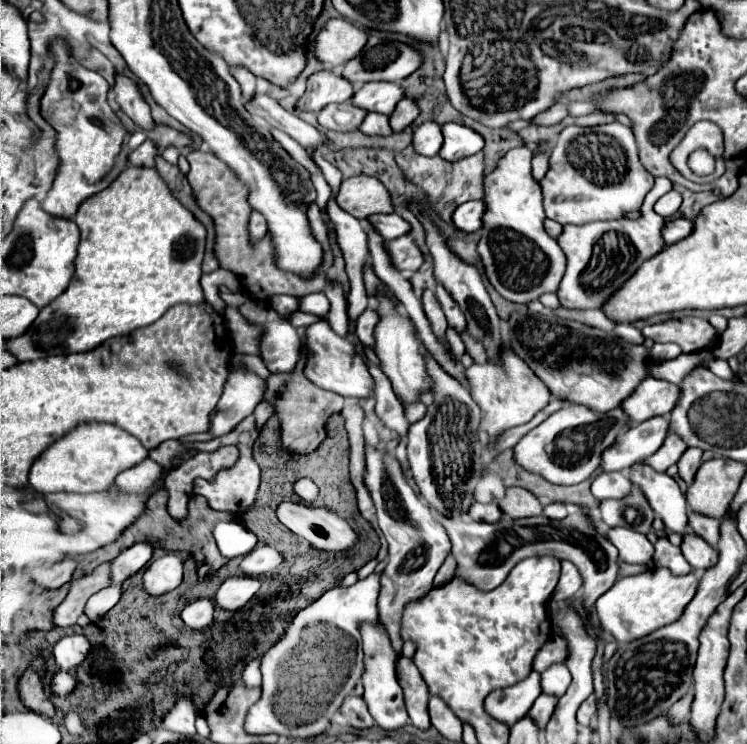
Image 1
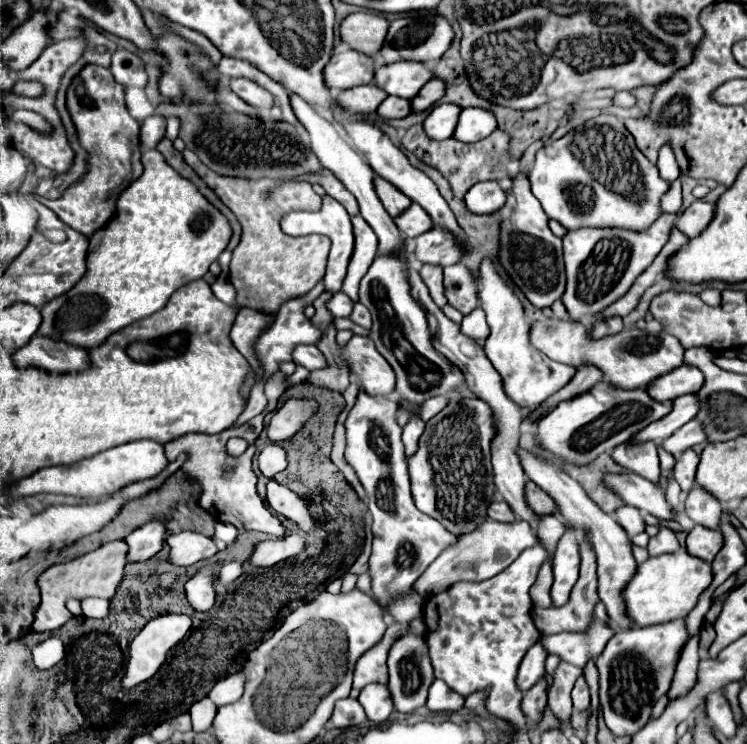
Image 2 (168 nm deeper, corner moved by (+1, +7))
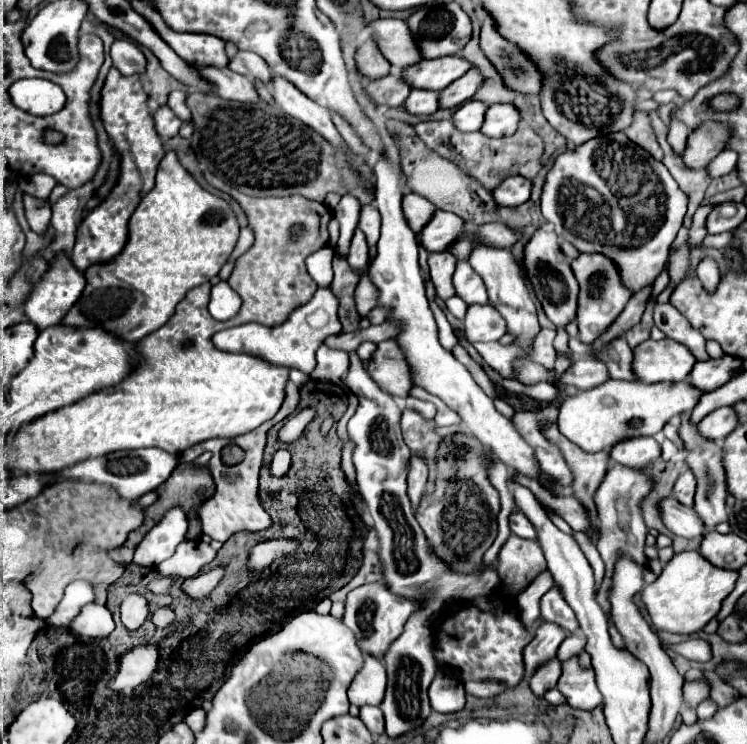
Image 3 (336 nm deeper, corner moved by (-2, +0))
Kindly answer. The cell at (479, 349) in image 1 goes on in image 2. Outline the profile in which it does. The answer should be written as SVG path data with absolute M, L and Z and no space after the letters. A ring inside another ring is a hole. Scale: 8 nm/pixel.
M476 307L472 313L464 315L464 319L460 323L460 329L462 329L464 335L468 335L474 341L488 339L488 323L484 319L484 309Z

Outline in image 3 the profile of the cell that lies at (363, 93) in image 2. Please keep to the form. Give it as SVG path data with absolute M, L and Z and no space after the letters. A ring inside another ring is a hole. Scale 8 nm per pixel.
M395 72L395 74L387 74L383 78L377 78L377 80L369 80L367 92L371 94L375 104L401 106L409 96L411 86L403 80L403 76L399 72Z

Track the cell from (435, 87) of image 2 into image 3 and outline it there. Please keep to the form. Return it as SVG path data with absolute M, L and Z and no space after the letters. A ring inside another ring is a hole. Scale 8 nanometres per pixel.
M469 70L467 74L463 74L461 78L457 78L455 82L451 82L451 86L447 86L441 92L441 108L453 108L453 106L461 106L463 102L467 102L477 88L483 82L483 74L481 70Z

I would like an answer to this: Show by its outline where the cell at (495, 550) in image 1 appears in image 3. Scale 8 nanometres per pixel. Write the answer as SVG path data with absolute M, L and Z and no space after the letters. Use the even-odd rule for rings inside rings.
M373 582L373 584L365 584L365 586L359 586L353 592L349 592L347 602L345 602L343 624L349 630L353 630L361 652L371 654L375 658L383 658L387 654L389 646L403 634L403 626L405 626L409 614L413 614L413 610L417 610L415 602L391 594L391 590L387 588L385 582Z

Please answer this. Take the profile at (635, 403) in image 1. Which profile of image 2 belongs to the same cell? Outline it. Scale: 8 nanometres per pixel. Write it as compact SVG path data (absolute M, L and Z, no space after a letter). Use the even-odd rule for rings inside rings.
M680 365L674 371L660 375L656 381L652 381L646 387L646 391L652 401L668 403L680 395L696 393L696 387L700 387L702 381L704 381L704 375L700 375L700 371L696 371L696 367Z

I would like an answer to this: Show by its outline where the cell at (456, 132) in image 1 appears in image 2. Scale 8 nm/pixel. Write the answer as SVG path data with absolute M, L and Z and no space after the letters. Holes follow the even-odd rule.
M462 109L454 129L454 139L462 143L476 143L496 129L496 119L484 109Z

